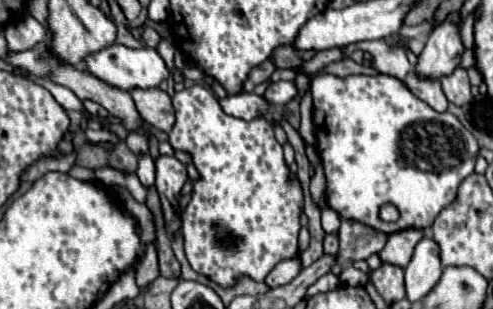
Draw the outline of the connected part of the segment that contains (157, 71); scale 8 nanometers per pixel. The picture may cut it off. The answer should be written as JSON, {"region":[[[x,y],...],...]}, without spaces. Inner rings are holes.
{"region":[[[110,45],[106,49],[100,49],[98,53],[90,53],[86,59],[86,69],[88,73],[92,73],[94,77],[102,79],[104,83],[108,83],[110,87],[122,89],[122,91],[132,91],[132,89],[150,89],[150,87],[158,87],[166,77],[168,77],[168,69],[162,61],[162,57],[158,55],[156,49],[130,49],[124,45]]]}

